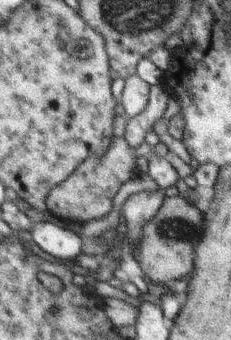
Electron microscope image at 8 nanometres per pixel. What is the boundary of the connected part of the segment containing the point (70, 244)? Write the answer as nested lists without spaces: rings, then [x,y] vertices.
[[[36,222],[30,232],[35,244],[43,252],[47,252],[55,258],[75,262],[77,256],[82,252],[82,238],[79,238],[73,231],[56,226],[51,222]]]

